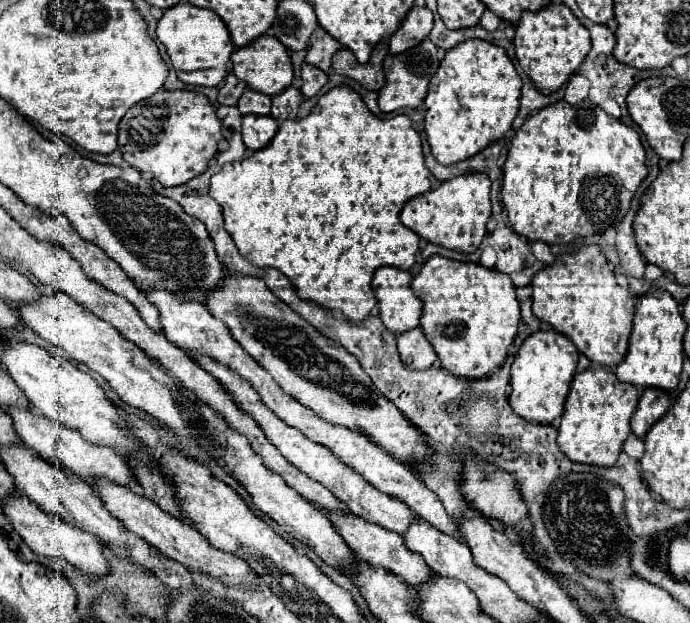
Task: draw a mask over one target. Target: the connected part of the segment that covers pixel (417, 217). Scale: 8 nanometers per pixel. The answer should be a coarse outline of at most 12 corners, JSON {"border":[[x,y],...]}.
{"border":[[470,172],[412,198],[400,220],[420,238],[476,252],[490,178]]}

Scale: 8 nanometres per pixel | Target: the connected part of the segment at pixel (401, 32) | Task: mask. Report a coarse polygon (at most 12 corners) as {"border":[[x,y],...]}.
{"border":[[414,6],[390,38],[390,54],[400,54],[428,38],[432,12]]}

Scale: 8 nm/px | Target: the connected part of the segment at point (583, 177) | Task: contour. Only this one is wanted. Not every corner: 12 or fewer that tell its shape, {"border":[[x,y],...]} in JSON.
{"border":[[590,100],[518,128],[500,194],[530,242],[602,234],[646,174]]}

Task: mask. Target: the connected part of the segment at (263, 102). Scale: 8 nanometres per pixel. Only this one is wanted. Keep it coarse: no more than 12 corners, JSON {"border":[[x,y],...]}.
{"border":[[246,88],[240,114],[270,114],[270,96]]}

